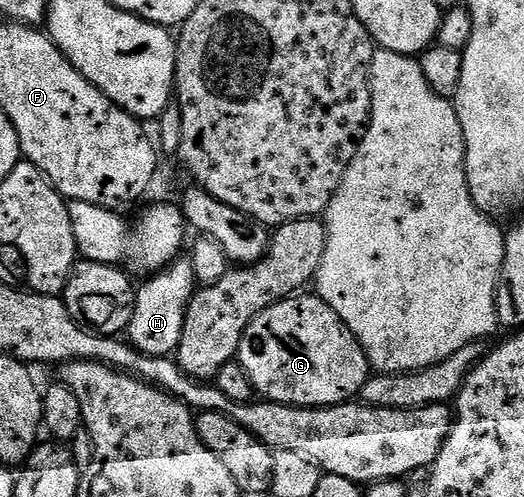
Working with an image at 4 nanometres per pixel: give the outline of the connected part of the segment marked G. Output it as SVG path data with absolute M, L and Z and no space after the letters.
M293 295L285 297L284 300L271 305L269 309L263 309L259 315L252 320L246 327L246 331L240 339L240 350L238 352L238 364L244 368L244 374L247 375L253 390L263 400L271 401L277 405L298 405L301 407L327 407L329 405L342 405L351 402L353 398L360 392L360 388L366 383L366 379L370 375L370 366L368 356L362 351L362 347L358 343L358 339L354 339L354 335L346 327L346 323L342 323L342 319L338 319L335 311L327 305L327 303L318 295L312 297L300 297L304 295Z

